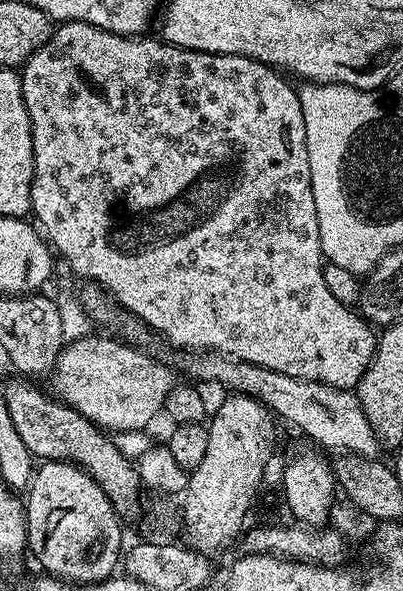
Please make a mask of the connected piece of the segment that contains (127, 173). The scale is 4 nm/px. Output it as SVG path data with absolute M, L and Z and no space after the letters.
M63 22L54 35L22 63L22 91L32 124L34 153L30 208L33 217L38 217L37 225L44 231L49 245L60 258L62 253L63 260L80 277L99 282L119 307L122 305L128 313L135 314L172 345L192 350L190 352L225 355L332 388L354 390L374 355L376 334L357 309L340 304L340 300L332 296L324 280L320 224L316 220L316 200L312 196L312 176L308 168L308 136L304 132L304 108L300 108L298 90L290 87L275 67L265 66L255 58L185 50L150 37L117 34L87 22Z

